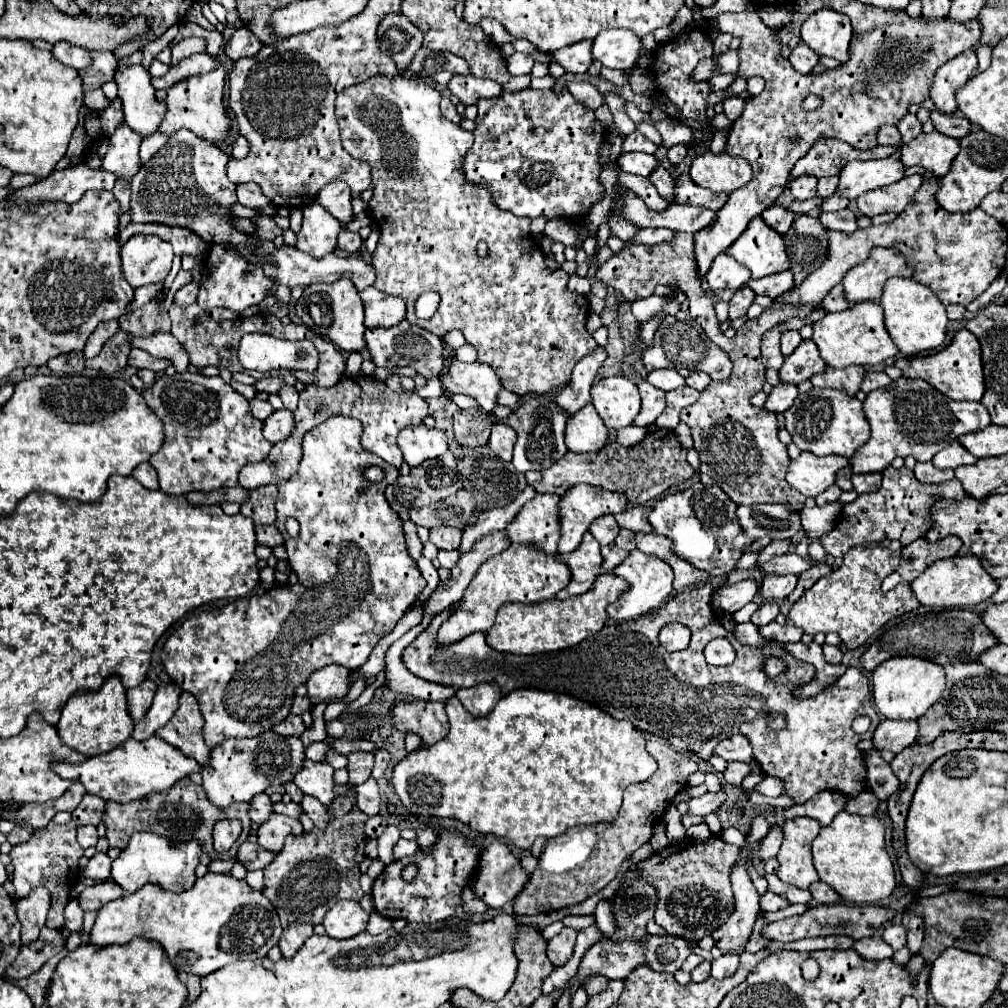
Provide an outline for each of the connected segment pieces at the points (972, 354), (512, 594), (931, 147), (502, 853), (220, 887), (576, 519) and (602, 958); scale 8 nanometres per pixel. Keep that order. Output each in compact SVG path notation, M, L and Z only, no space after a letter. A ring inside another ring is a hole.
M960 329L954 335L952 343L934 355L910 357L910 359L900 357L894 361L894 365L898 369L902 369L904 377L920 377L950 399L980 401L984 395L984 373L982 373L982 359L980 359L980 343L968 329Z
M510 545L506 551L490 557L480 567L476 577L464 591L464 597L456 605L454 613L440 625L436 641L438 645L452 645L464 639L466 635L472 635L478 631L486 633L494 625L496 611L504 603L536 605L538 601L552 599L560 589L564 589L564 585L568 585L568 581L570 581L568 567L556 561L554 555L544 555L538 549L528 545Z
M920 133L916 139L906 143L902 147L900 161L904 167L920 165L926 171L934 173L936 177L942 177L948 173L952 159L958 155L958 139L942 135L942 133Z
M496 839L482 851L472 891L492 909L500 909L516 899L516 893L528 885L528 879L530 873L524 871L520 859Z
M208 871L190 889L168 891L148 883L136 893L126 893L120 901L104 905L92 927L90 943L100 947L112 943L126 945L132 937L142 935L158 941L178 971L206 977L228 963L268 955L268 951L278 945L280 933L282 925L276 909L262 891L252 891L244 879L240 881L232 875Z
M574 485L560 497L558 503L558 515L560 515L560 541L558 541L558 553L568 553L576 549L582 541L582 535L588 531L588 525L602 515L616 515L622 513L628 507L628 499L624 493L618 491L606 491L606 489L596 489L594 485Z
M650 933L644 935L642 939L624 939L624 941L612 941L604 937L598 943L594 943L582 957L576 981L582 985L584 977L590 977L592 973L600 973L608 979L626 979L640 965L646 965L658 973L676 973L680 965L684 963L684 959L692 953L694 945L696 941L686 939L686 937L672 937L672 935L656 937Z

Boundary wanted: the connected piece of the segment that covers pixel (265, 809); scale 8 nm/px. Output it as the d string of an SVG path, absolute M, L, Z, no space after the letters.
M258 793L256 797L252 797L252 799L248 801L248 805L250 805L248 815L250 815L250 819L252 819L256 825L264 823L264 821L268 819L268 815L272 813L270 803L272 803L272 801L270 801L270 797L268 797L266 793Z

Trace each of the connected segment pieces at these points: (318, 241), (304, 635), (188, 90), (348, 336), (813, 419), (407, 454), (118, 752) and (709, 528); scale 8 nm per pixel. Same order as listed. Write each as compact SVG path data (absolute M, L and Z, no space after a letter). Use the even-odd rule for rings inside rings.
M314 199L308 207L304 207L302 229L296 235L296 247L312 257L324 257L336 249L336 237L340 231L342 225L338 227L336 217L322 209L322 205Z
M330 417L324 423L316 425L314 429L310 429L304 435L302 441L302 459L300 459L300 469L296 475L292 475L288 481L278 485L278 501L276 501L276 511L278 511L278 519L276 519L276 527L282 531L284 535L284 547L288 551L288 565L290 569L298 575L298 583L292 587L275 586L262 596L248 595L242 599L236 599L232 603L228 603L226 607L218 609L218 611L210 611L210 613L200 613L200 615L192 615L188 619L184 619L168 637L168 641L164 643L162 649L162 663L168 671L168 675L172 677L172 681L176 685L180 685L182 691L192 693L198 699L200 705L200 713L204 717L204 739L206 745L212 749L214 745L218 745L224 737L254 737L256 733L264 733L268 729L272 729L272 725L276 721L282 721L282 717L286 717L290 713L290 705L294 699L294 689L302 683L306 683L306 679L310 677L312 671L326 667L326 665L342 665L346 669L358 669L360 665L366 663L366 659L370 657L372 649L376 647L376 643L380 641L380 637L388 635L398 619L408 611L410 603L414 601L414 597L426 587L426 579L422 577L416 561L410 557L408 553L408 545L406 545L406 535L402 531L402 519L398 517L398 513L388 505L386 497L384 497L384 489L388 483L394 483L398 479L398 469L392 465L380 465L380 457L374 453L368 453L362 443L360 443L360 435L362 435L362 425L358 419L350 419L350 417ZM364 465L380 465L386 471L386 479L382 483L370 483L362 477L362 467ZM294 517L300 523L300 533L298 537L290 537L286 531L286 519ZM304 565L308 565L308 573L300 573L300 569L304 569Z
M220 67L220 69L214 69L212 73L204 73L200 77L190 77L188 81L180 81L180 85L174 85L172 89L156 91L156 99L166 103L168 107L158 133L172 137L178 129L190 129L196 137L206 139L214 145L228 143L232 127L224 107L224 83L226 83L226 71L224 67Z
M338 279L334 283L314 283L304 287L302 297L294 305L296 317L316 335L330 339L336 347L346 353L364 349L364 311L358 289L348 279Z
M812 387L810 391L800 393L794 405L788 411L784 411L784 421L798 449L812 451L814 455L852 457L854 451L862 447L870 437L870 425L864 417L862 401L838 389Z
M426 425L404 427L398 435L398 445L404 453L404 461L410 467L416 467L426 459L442 457L442 453L448 451L444 431L430 429Z
M150 737L146 741L128 739L128 741L124 741L124 745L118 745L112 753L96 755L82 763L56 761L52 765L52 769L62 779L70 779L70 781L78 779L90 795L98 795L106 801L112 799L118 803L128 803L128 801L146 797L152 791L166 791L182 777L188 777L194 771L202 771L202 767L196 761L184 757L184 753L180 749L172 747L170 743L166 743L164 739L158 739L158 737Z
M698 481L684 491L662 497L654 505L648 521L656 533L672 541L672 549L678 557L686 559L698 569L708 571L712 577L728 577L742 555L742 547L752 543L748 537L744 537L744 533L740 533L734 511L736 503L732 503L718 485L702 485Z

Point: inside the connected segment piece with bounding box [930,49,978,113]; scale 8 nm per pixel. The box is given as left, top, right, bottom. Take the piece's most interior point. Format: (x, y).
(957, 72)

